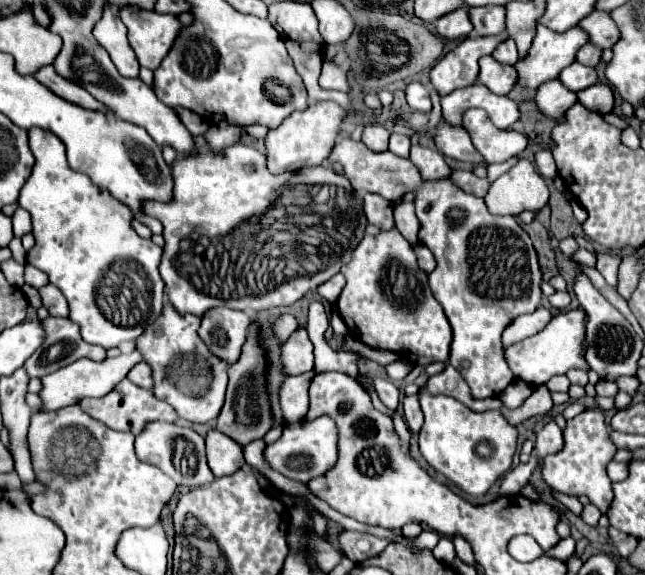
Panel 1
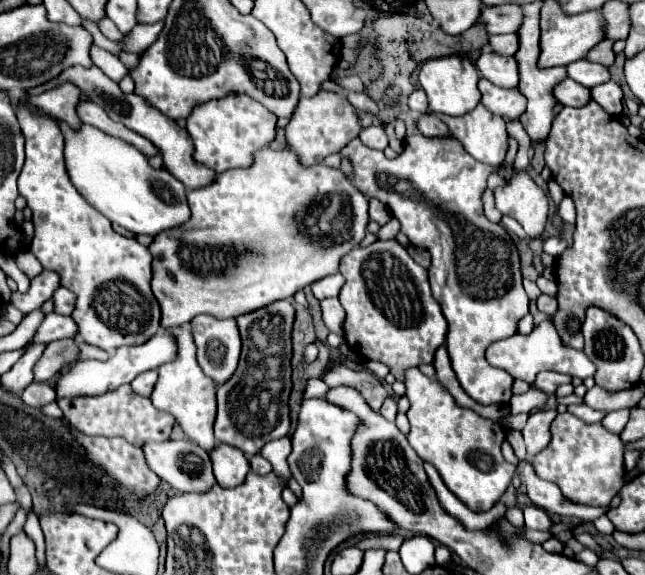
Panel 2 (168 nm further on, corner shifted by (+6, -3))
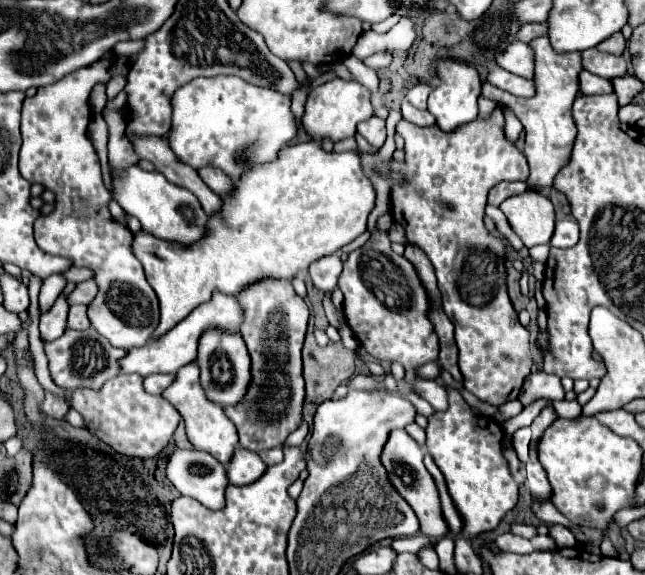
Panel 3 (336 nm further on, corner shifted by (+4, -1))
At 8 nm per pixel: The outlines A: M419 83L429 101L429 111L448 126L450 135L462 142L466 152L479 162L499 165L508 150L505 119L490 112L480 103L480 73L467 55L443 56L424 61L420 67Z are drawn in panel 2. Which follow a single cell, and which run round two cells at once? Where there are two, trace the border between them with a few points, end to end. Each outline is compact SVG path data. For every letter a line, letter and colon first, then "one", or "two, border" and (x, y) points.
A: two, border (479, 103), (469, 111), (458, 116), (435, 113)

